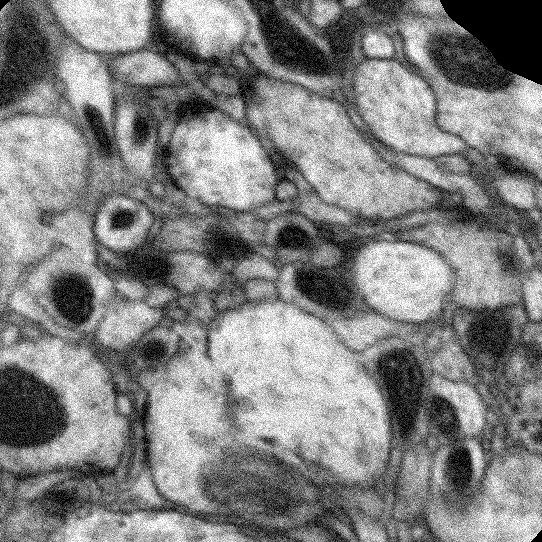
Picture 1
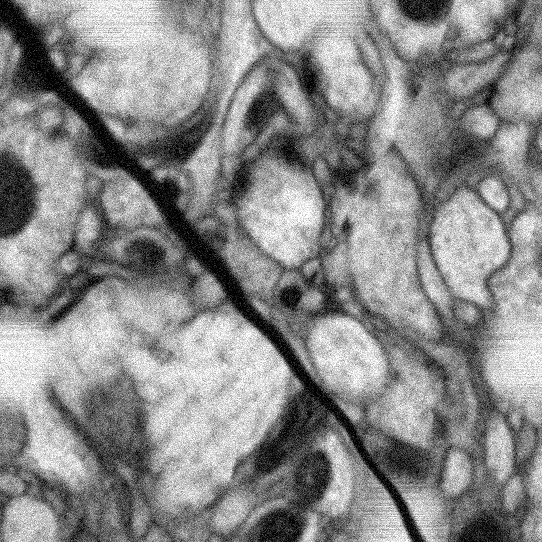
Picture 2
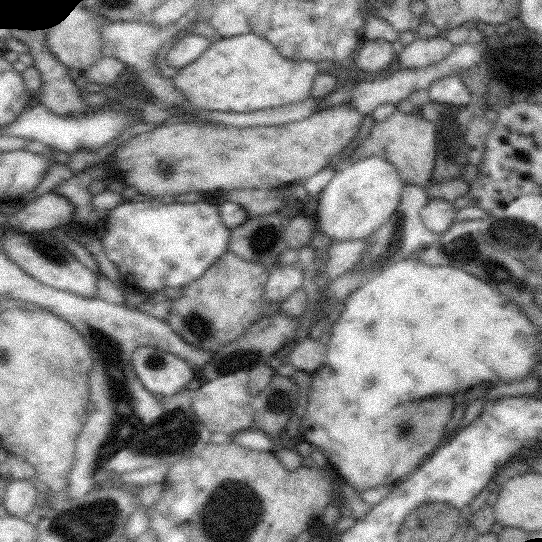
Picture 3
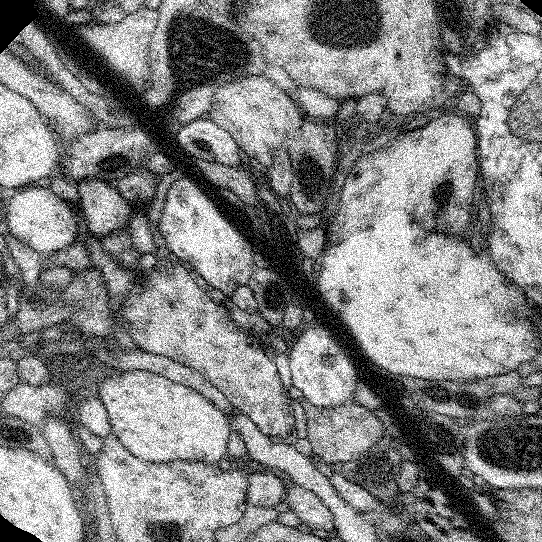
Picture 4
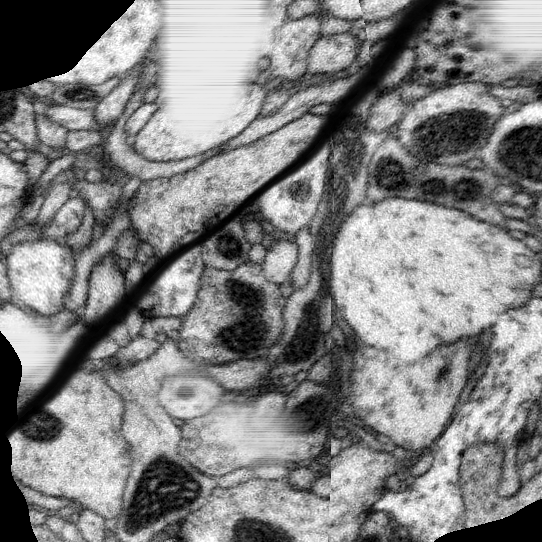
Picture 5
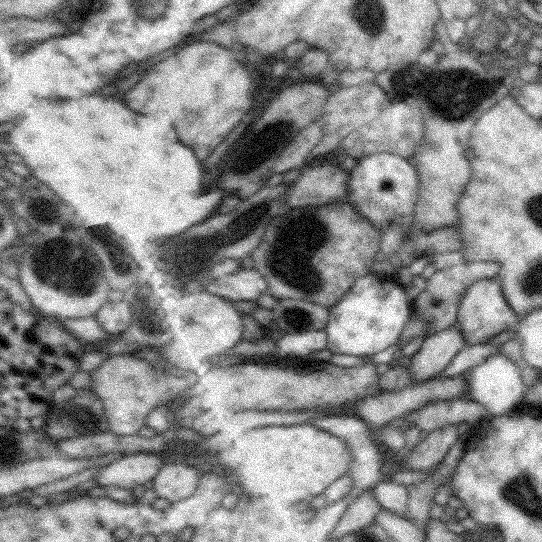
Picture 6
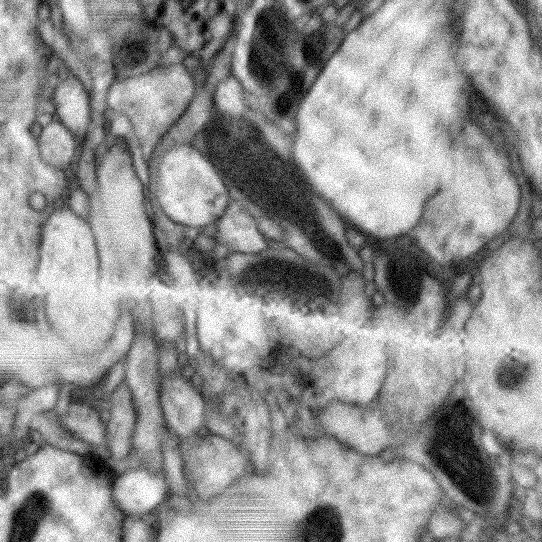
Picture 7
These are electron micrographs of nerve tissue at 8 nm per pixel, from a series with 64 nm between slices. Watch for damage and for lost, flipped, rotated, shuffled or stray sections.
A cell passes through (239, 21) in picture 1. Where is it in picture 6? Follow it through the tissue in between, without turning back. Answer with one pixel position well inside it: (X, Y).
(499, 384)

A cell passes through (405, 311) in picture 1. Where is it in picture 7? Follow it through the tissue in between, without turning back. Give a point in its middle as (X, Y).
(188, 190)

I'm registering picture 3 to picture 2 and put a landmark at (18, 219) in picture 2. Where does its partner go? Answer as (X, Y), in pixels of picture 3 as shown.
(251, 498)

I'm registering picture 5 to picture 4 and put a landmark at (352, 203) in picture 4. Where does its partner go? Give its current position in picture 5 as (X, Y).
(363, 371)

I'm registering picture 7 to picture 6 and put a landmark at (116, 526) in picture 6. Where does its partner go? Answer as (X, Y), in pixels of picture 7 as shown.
(16, 88)

